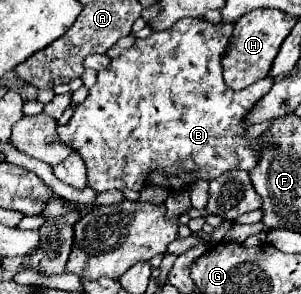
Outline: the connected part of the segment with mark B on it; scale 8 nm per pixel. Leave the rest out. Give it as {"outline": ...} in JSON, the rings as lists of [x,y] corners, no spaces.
{"outline":[[[180,19],[172,29],[168,31],[156,31],[152,33],[148,39],[136,39],[136,43],[126,49],[120,57],[112,59],[110,67],[100,71],[98,73],[98,81],[96,85],[90,89],[88,97],[84,103],[80,103],[72,115],[72,119],[66,123],[66,125],[58,125],[56,127],[56,133],[62,141],[68,141],[68,145],[72,145],[72,149],[76,149],[82,157],[84,157],[84,163],[86,163],[86,169],[88,169],[88,187],[96,189],[98,193],[104,193],[104,191],[112,191],[112,189],[132,189],[136,193],[140,193],[144,187],[148,185],[160,185],[168,191],[186,191],[190,189],[192,183],[204,179],[204,181],[212,181],[212,177],[220,177],[220,173],[228,173],[232,169],[254,169],[260,161],[260,149],[264,147],[262,139],[250,139],[246,137],[246,113],[250,109],[254,109],[254,105],[268,93],[268,89],[274,85],[272,77],[264,79],[264,81],[258,81],[256,85],[250,85],[248,89],[242,89],[242,91],[232,91],[224,85],[222,81],[222,55],[228,47],[228,41],[232,37],[232,29],[234,25],[228,25],[228,23],[208,23],[208,21],[202,21],[202,19]]]}

